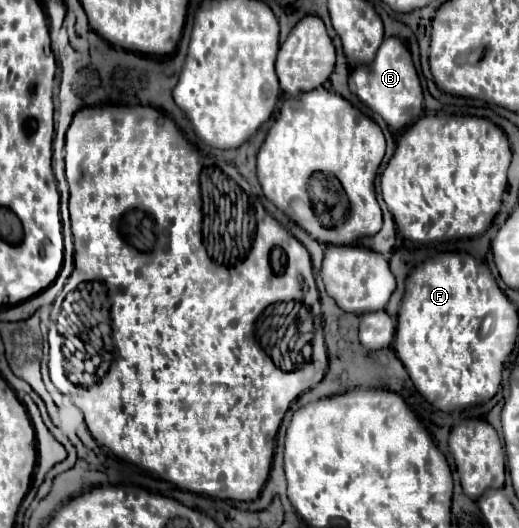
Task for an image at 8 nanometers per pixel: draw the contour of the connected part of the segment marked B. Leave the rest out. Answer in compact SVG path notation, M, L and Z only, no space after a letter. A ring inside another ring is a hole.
M386 37L374 57L368 65L358 65L350 73L350 91L360 97L362 103L366 103L374 113L382 115L382 119L394 127L404 129L410 123L414 123L422 113L422 85L418 79L418 73L414 69L410 51L406 45L396 37Z

